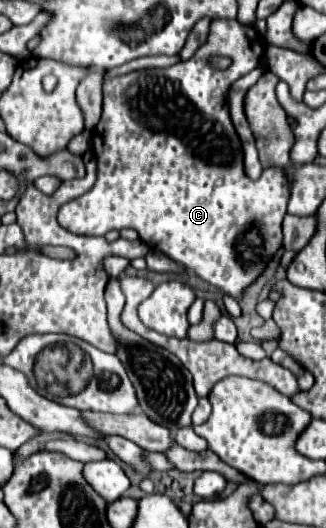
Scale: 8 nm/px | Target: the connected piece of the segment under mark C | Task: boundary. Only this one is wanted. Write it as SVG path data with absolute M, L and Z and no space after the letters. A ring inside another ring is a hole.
M218 20L218 22L212 22L212 26L210 26L210 38L208 38L206 46L202 46L190 60L178 62L178 64L174 64L170 68L164 68L164 70L158 70L158 68L156 70L138 70L138 72L130 72L130 74L120 76L120 78L106 80L104 114L102 114L100 130L96 130L98 180L92 186L92 190L88 190L86 194L82 194L82 196L78 196L78 198L74 198L74 200L70 200L70 202L66 202L62 206L60 224L66 230L70 230L74 234L84 234L84 236L104 236L110 230L134 228L140 234L142 242L146 242L154 250L160 250L160 252L168 254L172 260L176 260L184 268L194 270L202 280L206 280L212 286L220 288L224 294L240 300L244 296L246 288L258 280L258 276L266 270L266 266L272 260L272 256L282 248L282 218L286 214L286 202L288 202L284 168L271 167L265 170L258 180L250 180L246 176L244 166L242 166L242 144L240 144L240 138L238 138L238 134L234 130L234 124L230 120L230 110L228 110L228 104L226 104L226 94L228 94L230 84L257 67L262 54L263 56L265 54L265 46L264 36L254 26L244 26L238 20L234 20L234 22ZM214 56L226 56L226 58L232 60L232 64L226 70L212 68L210 58L214 58Z

